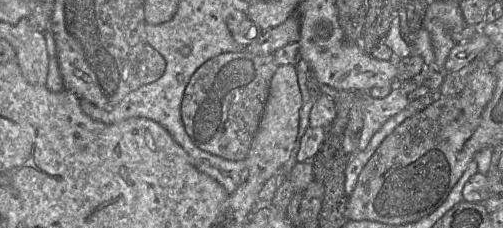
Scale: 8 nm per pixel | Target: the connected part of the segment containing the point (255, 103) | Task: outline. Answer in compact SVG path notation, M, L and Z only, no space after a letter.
M244 50L222 53L202 64L192 75L181 103L182 121L192 142L213 155L245 160L278 66L273 54L255 55Z

